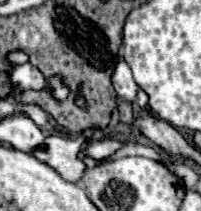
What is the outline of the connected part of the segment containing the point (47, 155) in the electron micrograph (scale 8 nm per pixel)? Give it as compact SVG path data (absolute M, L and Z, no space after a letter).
M52 135L46 139L46 147L34 151L34 157L54 171L58 171L66 181L78 183L86 173L86 163L78 159L78 151L82 147L82 137L68 139L60 135Z

